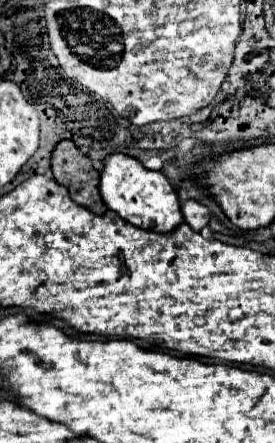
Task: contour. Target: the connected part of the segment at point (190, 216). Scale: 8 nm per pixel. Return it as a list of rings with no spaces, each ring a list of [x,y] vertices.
[[[191,199],[191,201],[185,201],[185,203],[181,205],[181,209],[183,209],[185,223],[187,223],[193,231],[201,231],[201,229],[207,227],[209,221],[211,221],[209,209],[207,209],[205,205],[193,201],[193,199]]]

